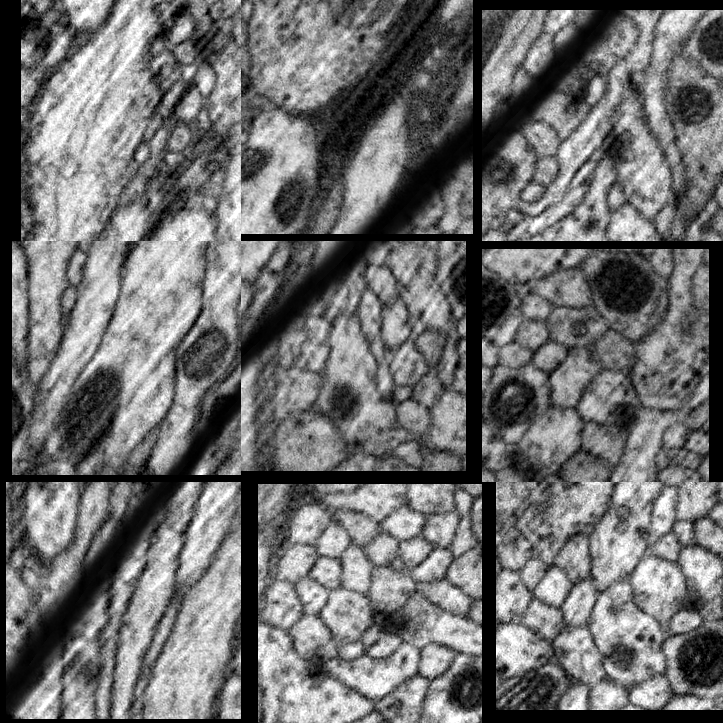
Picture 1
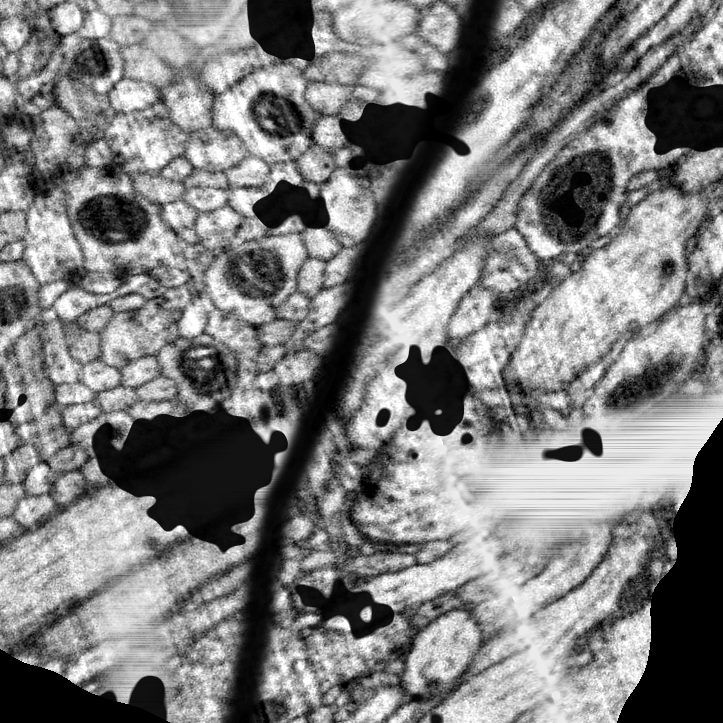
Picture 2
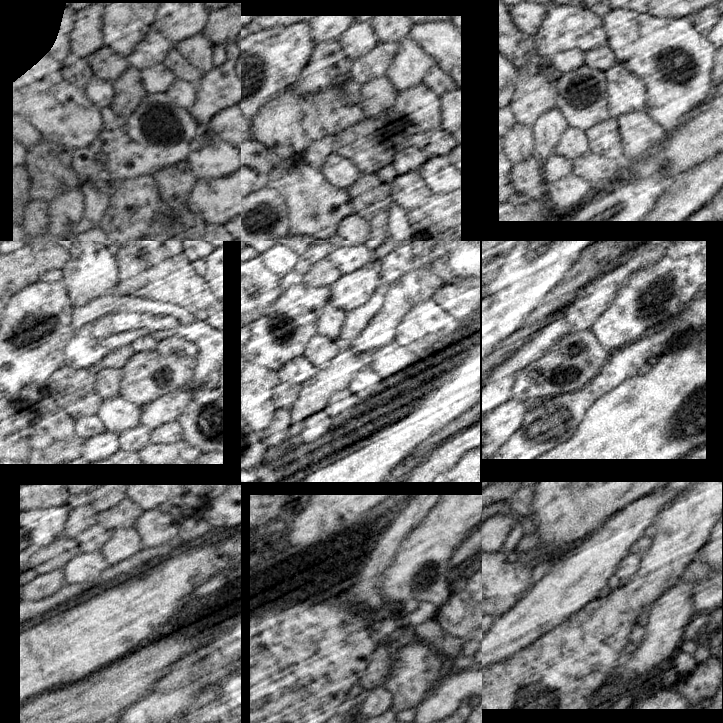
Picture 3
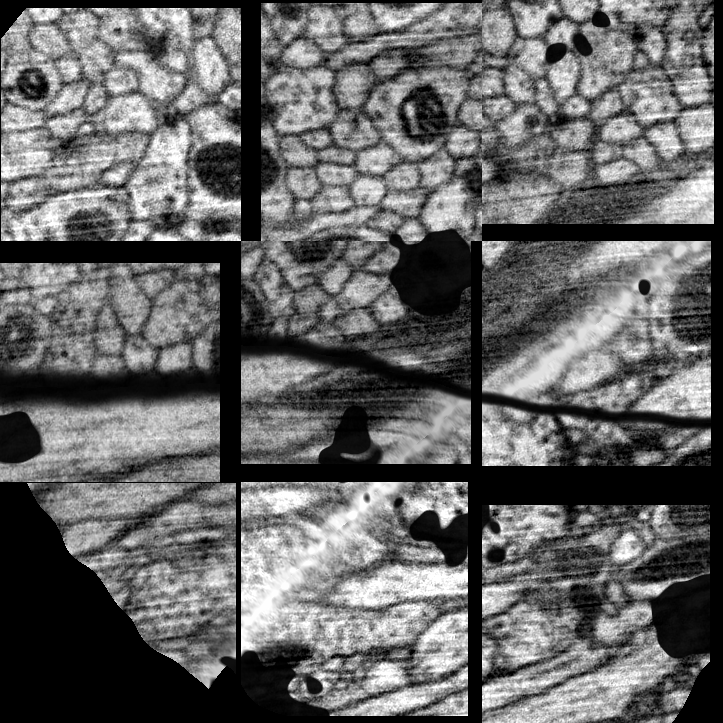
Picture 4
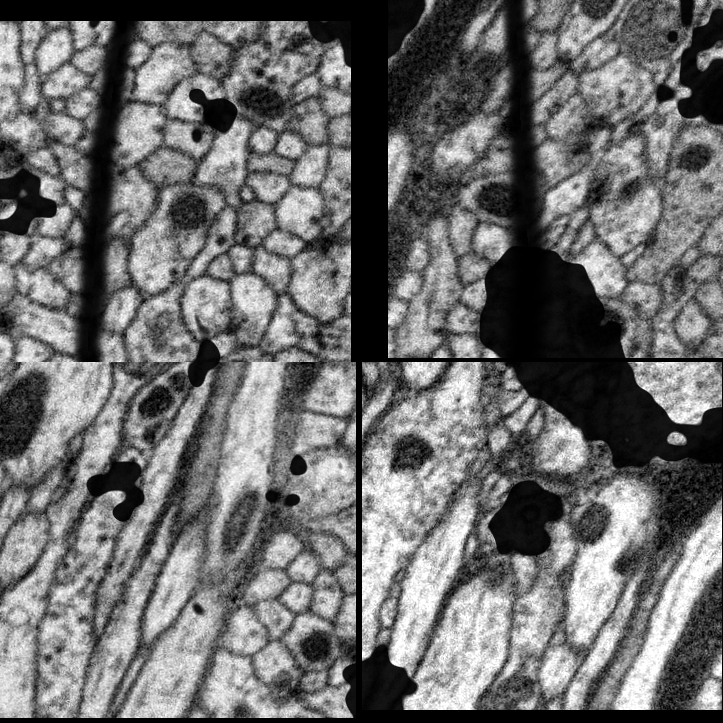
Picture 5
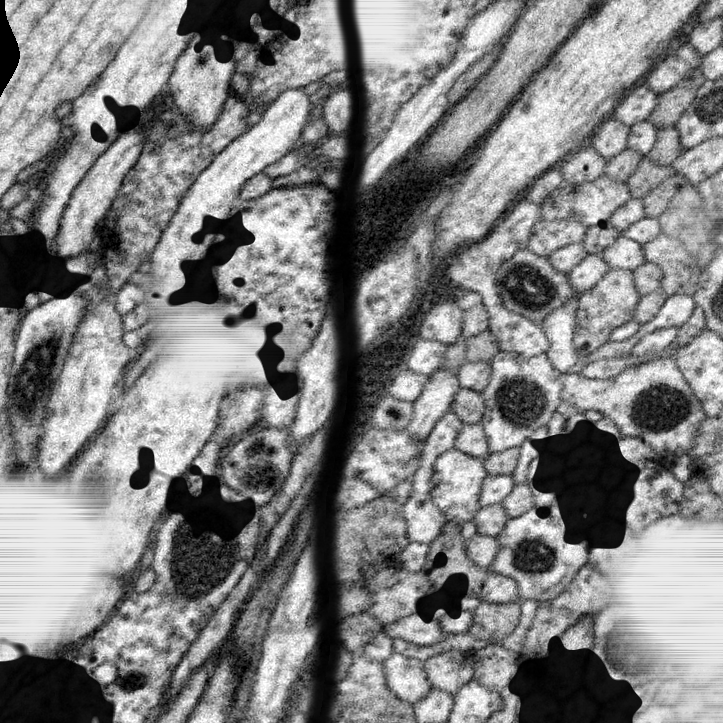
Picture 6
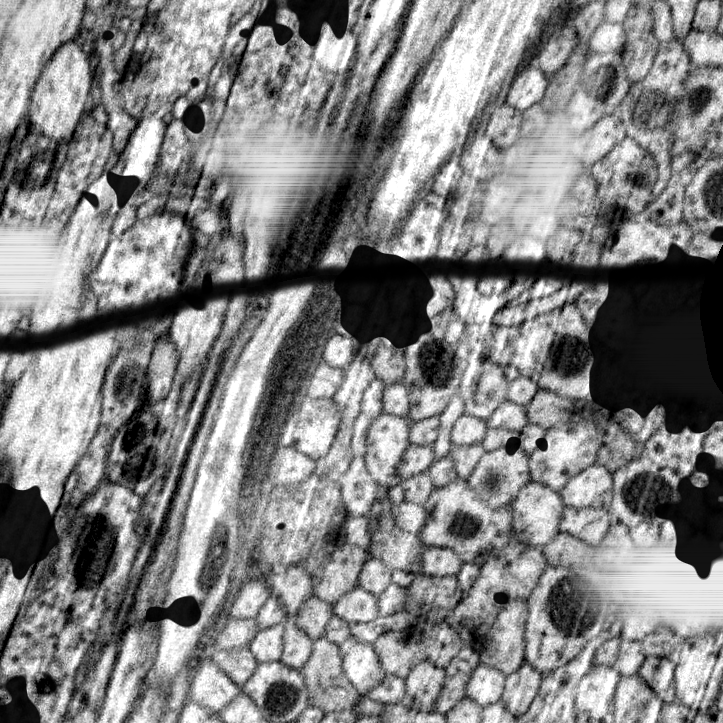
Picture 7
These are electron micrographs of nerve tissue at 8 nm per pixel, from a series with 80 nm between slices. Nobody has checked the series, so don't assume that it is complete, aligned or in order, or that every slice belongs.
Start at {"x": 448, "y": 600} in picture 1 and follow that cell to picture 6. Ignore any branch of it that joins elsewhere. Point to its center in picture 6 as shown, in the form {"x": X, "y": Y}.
{"x": 407, "y": 678}

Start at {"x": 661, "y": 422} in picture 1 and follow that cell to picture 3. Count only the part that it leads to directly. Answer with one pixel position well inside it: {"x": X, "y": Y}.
{"x": 219, "y": 88}

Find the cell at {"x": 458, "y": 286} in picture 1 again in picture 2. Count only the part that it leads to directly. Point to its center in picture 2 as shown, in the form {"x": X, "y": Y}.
{"x": 213, "y": 228}

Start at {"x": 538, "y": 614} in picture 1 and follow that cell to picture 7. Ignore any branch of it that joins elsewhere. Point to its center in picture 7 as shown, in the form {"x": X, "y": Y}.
{"x": 464, "y": 721}

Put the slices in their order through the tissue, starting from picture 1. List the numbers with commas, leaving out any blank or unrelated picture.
1, 5, 3, 7, 6, 2, 4

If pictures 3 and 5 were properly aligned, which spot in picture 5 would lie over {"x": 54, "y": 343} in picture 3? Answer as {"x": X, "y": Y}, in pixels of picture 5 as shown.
{"x": 601, "y": 194}

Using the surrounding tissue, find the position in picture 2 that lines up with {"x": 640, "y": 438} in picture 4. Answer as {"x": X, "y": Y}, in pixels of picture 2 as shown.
{"x": 559, "y": 380}

